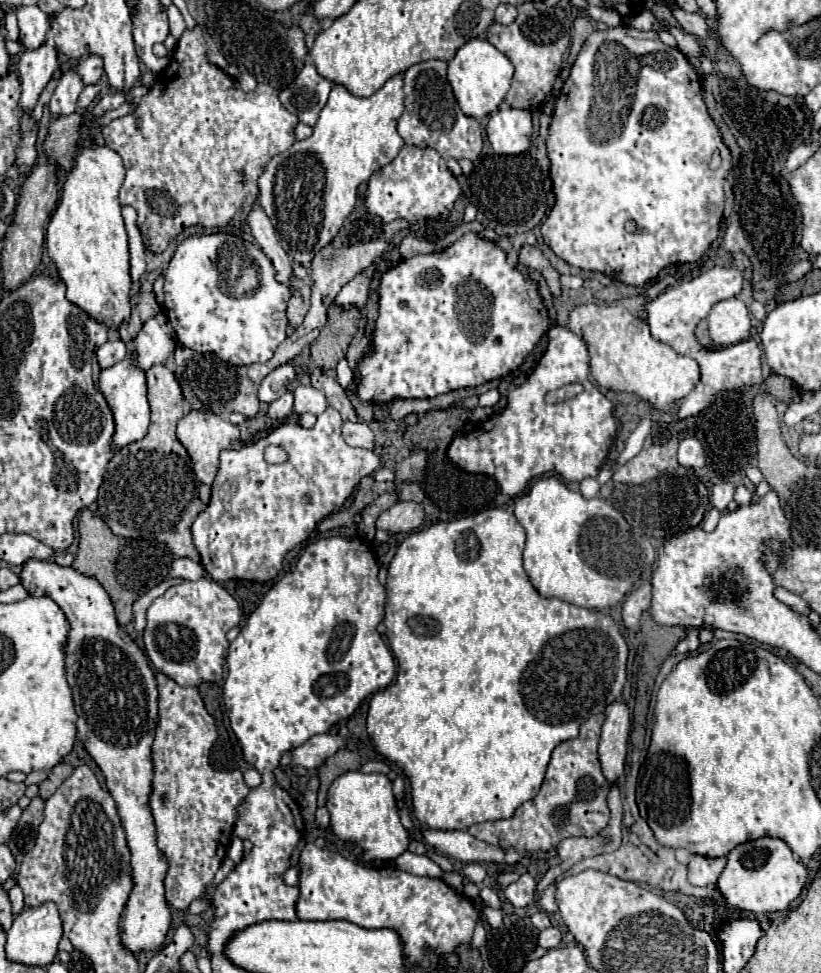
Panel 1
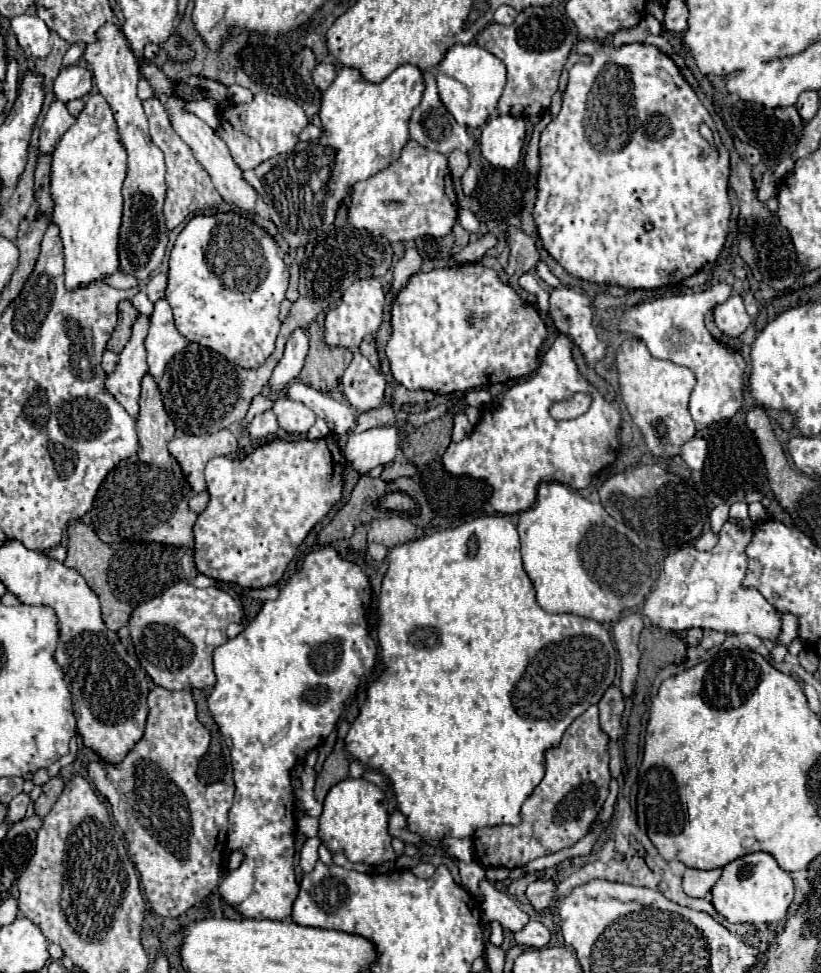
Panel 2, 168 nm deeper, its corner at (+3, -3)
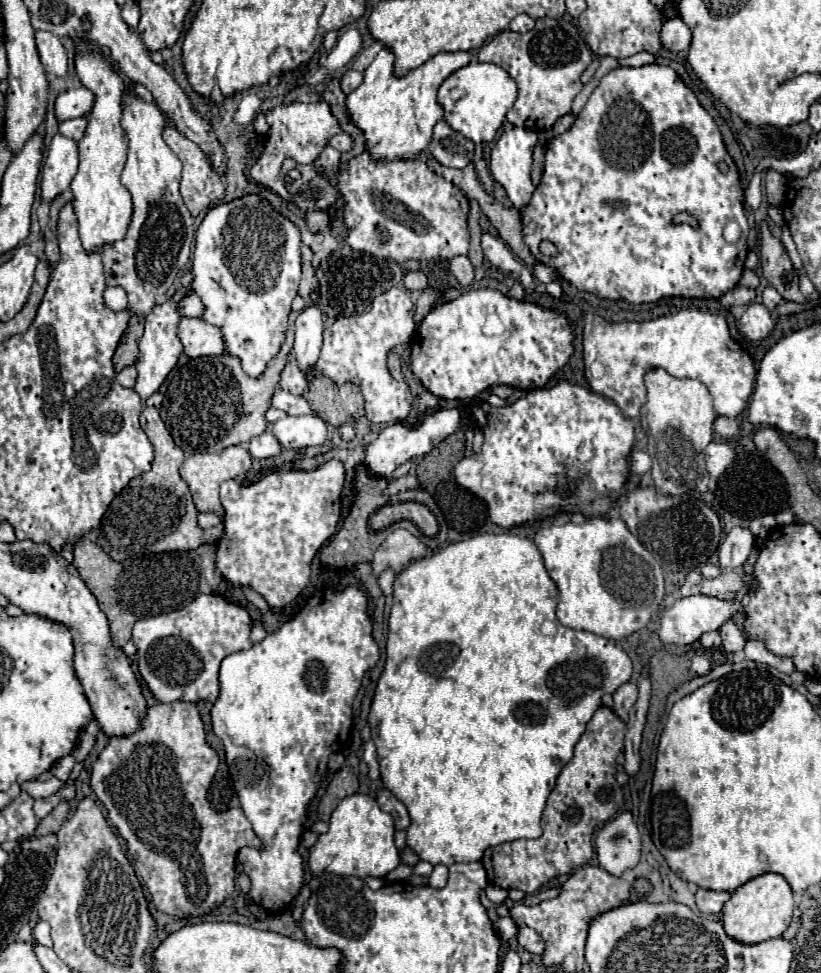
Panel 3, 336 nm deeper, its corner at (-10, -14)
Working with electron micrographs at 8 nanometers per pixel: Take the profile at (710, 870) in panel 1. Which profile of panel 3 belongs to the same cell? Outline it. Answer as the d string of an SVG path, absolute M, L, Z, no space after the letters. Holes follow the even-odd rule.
M698 888L696 892L696 906L702 914L720 914L724 902L730 898L728 892L716 892L716 890L704 890Z

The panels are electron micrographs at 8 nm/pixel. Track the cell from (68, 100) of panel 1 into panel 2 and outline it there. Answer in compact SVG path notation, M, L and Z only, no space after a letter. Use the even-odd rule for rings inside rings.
M53 101L51 109L45 115L45 121L41 125L41 135L39 135L39 155L47 155L55 151L55 145L63 137L63 133L75 123L75 117L69 115L65 103Z

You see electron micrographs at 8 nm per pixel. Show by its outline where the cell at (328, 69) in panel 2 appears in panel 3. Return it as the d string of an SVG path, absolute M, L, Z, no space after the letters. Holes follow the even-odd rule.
M348 70L342 80L340 80L340 88L344 94L350 94L354 88L358 88L362 82L362 72L356 72L356 70Z

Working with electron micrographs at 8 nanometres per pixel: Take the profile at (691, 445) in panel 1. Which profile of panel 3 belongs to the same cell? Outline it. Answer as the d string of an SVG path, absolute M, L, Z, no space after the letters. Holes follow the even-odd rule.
M710 442L708 448L704 450L704 456L706 456L706 468L710 478L718 478L734 460L734 450L728 444Z

